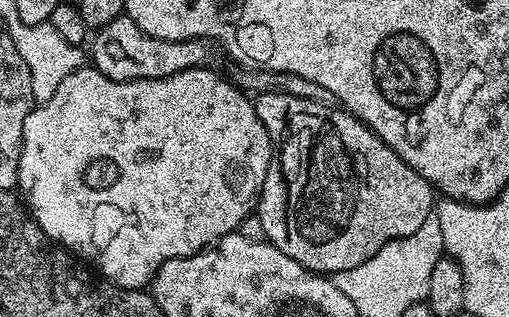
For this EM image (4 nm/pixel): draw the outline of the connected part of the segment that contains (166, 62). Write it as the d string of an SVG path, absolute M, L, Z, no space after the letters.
M128 16L111 20L100 28L105 34L97 30L92 35L91 62L93 66L101 62L101 67L96 70L116 82L130 82L136 78L166 78L175 72L183 72L187 68L205 66L208 63L210 43L200 38L188 38L182 42L159 40L143 32L139 24L135 24L135 20Z

